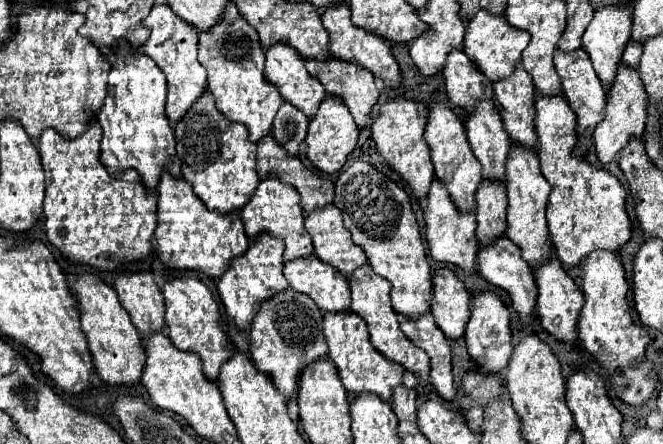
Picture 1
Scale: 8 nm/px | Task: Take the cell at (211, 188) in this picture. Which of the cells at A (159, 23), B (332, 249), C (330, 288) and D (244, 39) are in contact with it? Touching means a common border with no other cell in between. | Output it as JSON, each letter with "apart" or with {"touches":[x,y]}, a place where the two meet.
{"A":{"touches":[189,107]},"B":"apart","C":"apart","D":{"touches":[227,118]}}

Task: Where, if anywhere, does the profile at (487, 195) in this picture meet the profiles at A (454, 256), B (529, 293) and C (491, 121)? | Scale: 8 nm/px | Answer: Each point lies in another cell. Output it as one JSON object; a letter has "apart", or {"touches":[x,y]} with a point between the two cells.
{"A":{"touches":[475,230]},"B":{"touches":[494,242]},"C":{"touches":[493,180]}}

